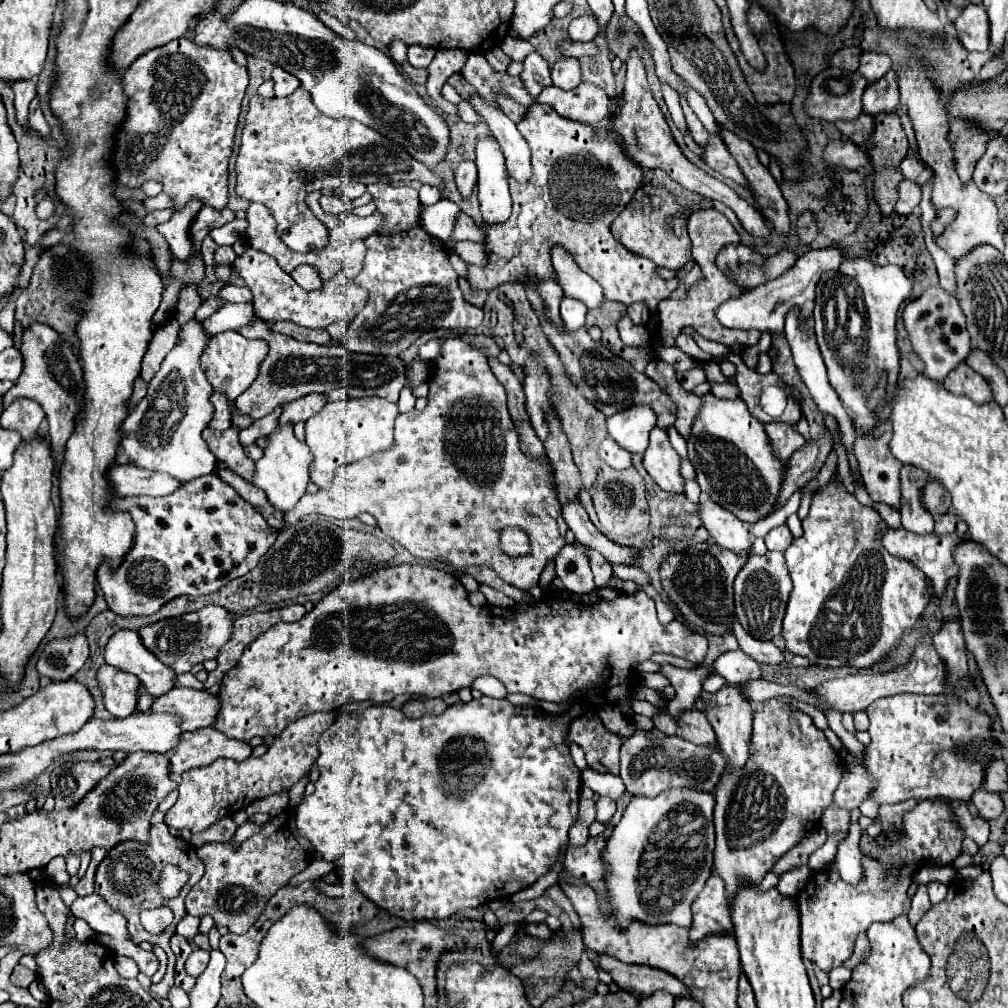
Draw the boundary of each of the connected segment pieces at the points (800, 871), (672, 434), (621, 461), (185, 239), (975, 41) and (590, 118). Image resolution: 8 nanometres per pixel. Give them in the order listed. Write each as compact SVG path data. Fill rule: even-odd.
M797 867L797 869L793 869L793 871L783 873L783 875L779 877L777 891L783 893L785 897L797 895L797 893L805 887L805 883L807 883L807 879L809 879L809 873L811 873L809 867Z
M673 425L667 429L667 435L669 435L669 441L671 441L671 445L675 447L675 451L677 451L681 457L687 457L687 445L685 445L685 439L677 433L677 429L675 429Z
M605 437L599 443L599 457L601 457L601 461L605 465L609 465L613 469L627 469L627 467L631 467L631 453L621 449L615 441L611 441L611 437Z
M187 205L187 209L183 209L183 213L177 211L167 223L157 225L157 231L167 239L169 249L181 261L187 259L193 253L191 241L189 241L189 235L187 235L187 227L191 225L191 217L195 217L195 213L201 207L203 205Z
M967 5L963 7L961 15L953 21L955 25L955 37L961 41L961 45L967 51L987 51L987 13L983 13L983 5Z
M581 83L571 91L549 85L541 91L539 101L551 105L561 117L585 125L597 125L609 115L609 97L593 83Z

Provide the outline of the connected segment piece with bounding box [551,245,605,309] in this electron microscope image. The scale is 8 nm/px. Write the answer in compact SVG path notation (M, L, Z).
M561 245L551 247L551 263L557 275L557 283L561 285L565 297L583 301L587 309L601 307L601 301L605 299L603 289L597 281L593 281L587 273L579 269L575 259Z

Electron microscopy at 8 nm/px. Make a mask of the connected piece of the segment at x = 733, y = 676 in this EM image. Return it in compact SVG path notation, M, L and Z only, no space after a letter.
M741 649L721 655L721 659L713 663L713 673L721 675L729 683L743 683L749 679L757 679L761 675L757 661L745 655Z

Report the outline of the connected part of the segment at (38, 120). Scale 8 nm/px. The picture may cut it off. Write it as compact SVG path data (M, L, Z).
M39 95L31 101L31 107L29 107L29 123L33 129L39 131L41 137L47 137L49 135L49 125L43 117L43 111L41 111L41 105L39 105Z

